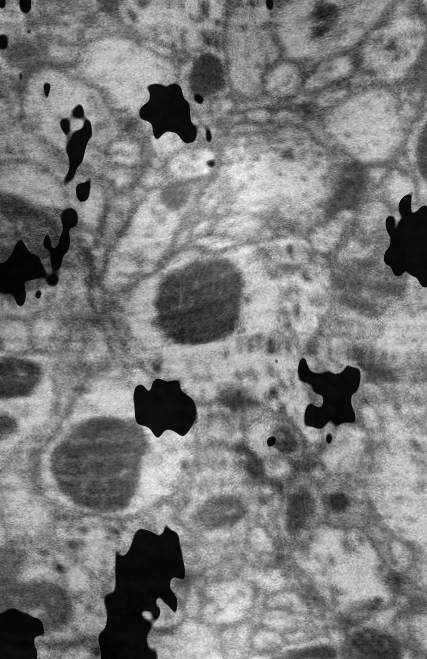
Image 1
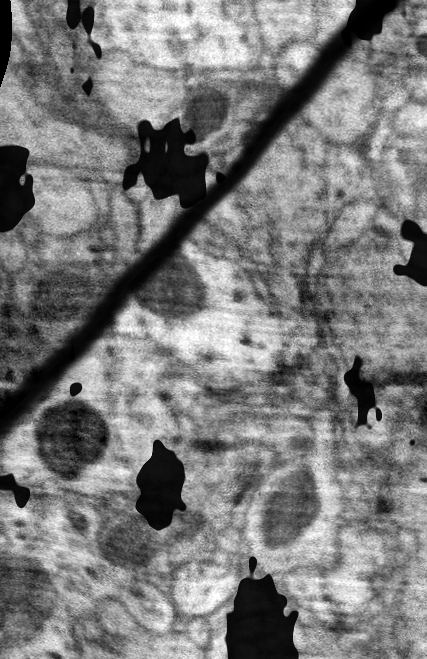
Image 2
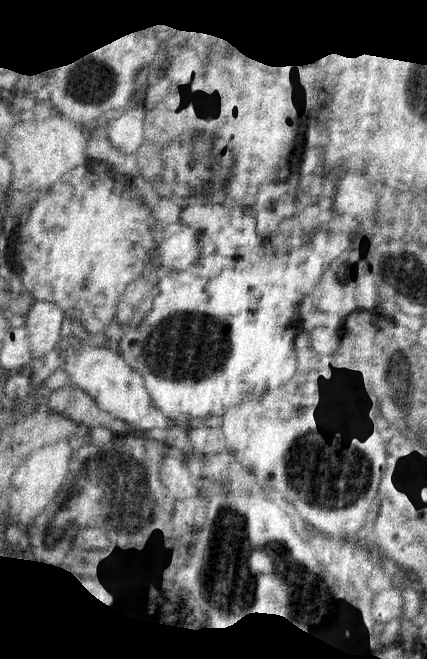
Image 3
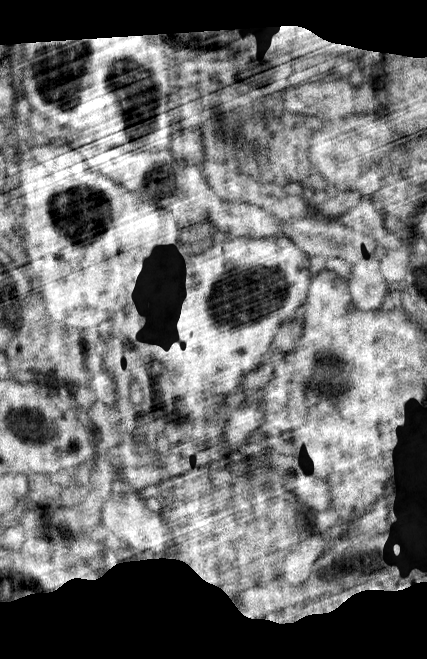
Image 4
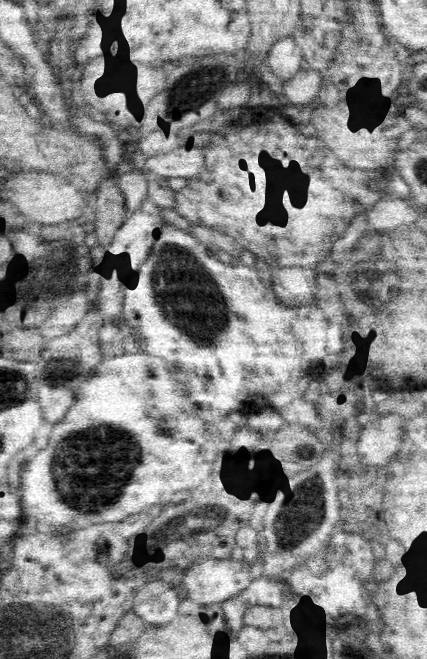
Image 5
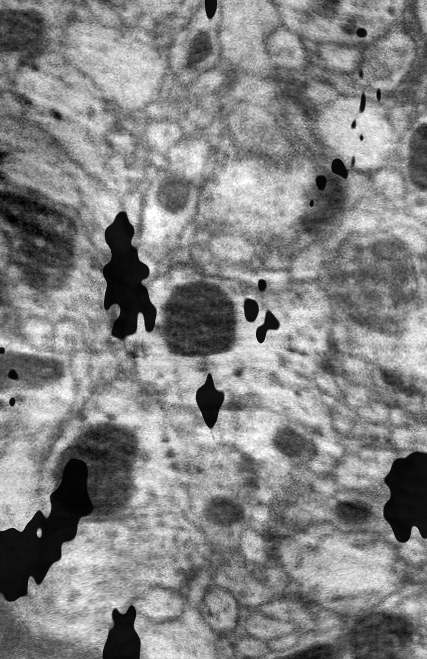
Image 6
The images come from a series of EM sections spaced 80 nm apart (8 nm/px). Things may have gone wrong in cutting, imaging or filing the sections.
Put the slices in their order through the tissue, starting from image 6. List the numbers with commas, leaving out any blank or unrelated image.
6, 1, 3, 5, 2, 4

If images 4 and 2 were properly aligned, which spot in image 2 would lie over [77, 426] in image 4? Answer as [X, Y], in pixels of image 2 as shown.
[296, 462]

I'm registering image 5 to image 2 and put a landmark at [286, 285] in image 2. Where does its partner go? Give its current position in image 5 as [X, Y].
[303, 290]

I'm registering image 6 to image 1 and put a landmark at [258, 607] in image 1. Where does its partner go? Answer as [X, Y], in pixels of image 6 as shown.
[244, 618]

